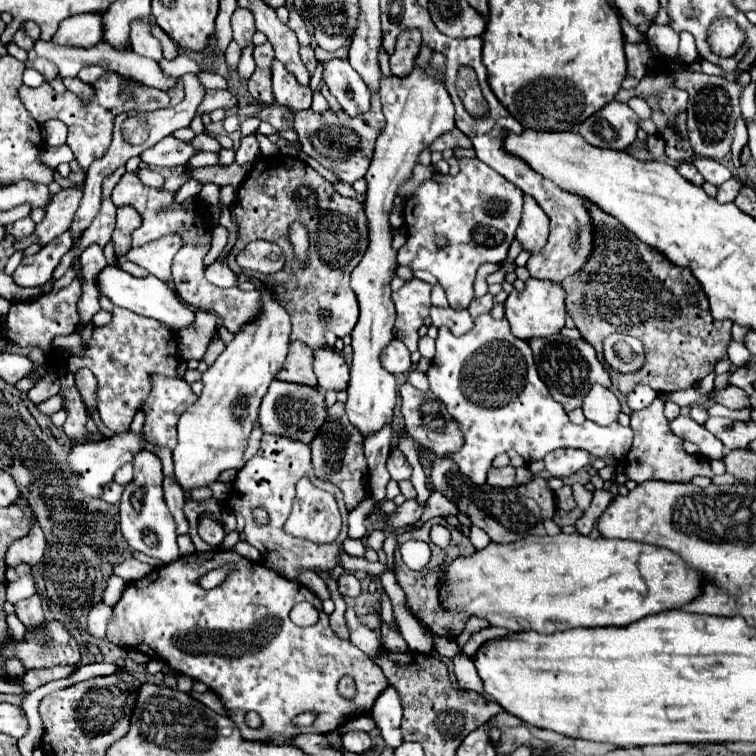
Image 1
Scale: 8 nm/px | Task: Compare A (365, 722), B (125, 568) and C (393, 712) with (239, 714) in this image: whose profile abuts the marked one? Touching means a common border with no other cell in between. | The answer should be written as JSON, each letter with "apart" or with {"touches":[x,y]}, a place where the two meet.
{"A":{"touches":[352,719]},"B":{"touches":[141,578]},"C":{"touches":[377,698]}}

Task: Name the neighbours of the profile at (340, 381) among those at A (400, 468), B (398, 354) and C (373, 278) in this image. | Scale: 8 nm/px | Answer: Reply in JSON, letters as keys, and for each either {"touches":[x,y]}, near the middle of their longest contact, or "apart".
{"A":"apart","B":"apart","C":{"touches":[349,377]}}

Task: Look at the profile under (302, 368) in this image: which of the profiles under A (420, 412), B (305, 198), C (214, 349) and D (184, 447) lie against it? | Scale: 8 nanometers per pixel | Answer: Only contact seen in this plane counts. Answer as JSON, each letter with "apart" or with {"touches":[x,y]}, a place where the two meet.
{"A":"apart","B":{"touches":[304,343]},"C":"apart","D":{"touches":[284,360]}}

